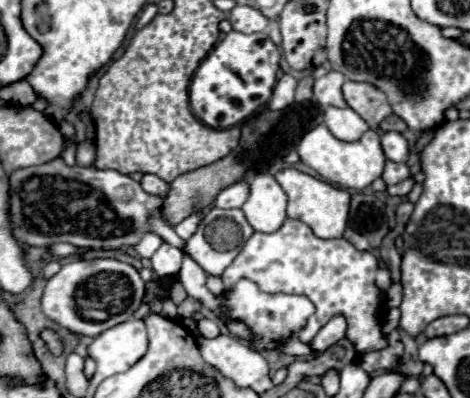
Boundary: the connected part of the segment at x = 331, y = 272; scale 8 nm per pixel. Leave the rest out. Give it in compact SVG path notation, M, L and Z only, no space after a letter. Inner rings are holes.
M286 219L284 225L274 231L274 233L254 233L246 245L242 247L242 251L238 253L238 257L232 261L232 265L222 273L222 281L224 281L224 289L232 291L232 287L238 283L238 279L250 279L254 281L264 293L294 293L294 295L306 295L316 311L314 315L308 319L308 323L294 333L292 337L296 337L302 343L310 343L312 337L336 315L342 315L346 319L346 339L354 345L356 355L362 357L366 353L372 351L380 351L384 347L388 347L388 337L382 331L382 317L380 307L382 307L382 297L380 297L380 289L374 281L378 271L378 259L368 253L368 251L358 251L350 241L346 241L344 237L340 239L320 239L312 233L312 229L308 225L304 225L298 219Z

